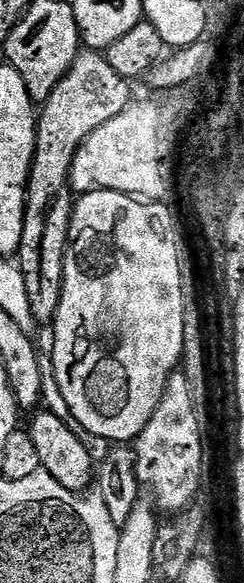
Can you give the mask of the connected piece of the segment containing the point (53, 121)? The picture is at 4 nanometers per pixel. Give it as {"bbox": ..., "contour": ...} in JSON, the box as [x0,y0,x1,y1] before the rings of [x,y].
{"bbox":[18,50,130,324],"contour":[[[81,50],[72,68],[58,81],[54,93],[42,104],[36,124],[36,155],[32,158],[32,178],[28,181],[26,221],[18,266],[30,293],[30,309],[37,324],[55,324],[64,288],[64,262],[74,210],[72,166],[78,149],[106,121],[114,121],[130,105],[129,80],[118,77],[101,52]]]}

